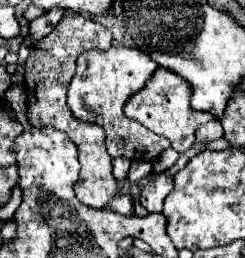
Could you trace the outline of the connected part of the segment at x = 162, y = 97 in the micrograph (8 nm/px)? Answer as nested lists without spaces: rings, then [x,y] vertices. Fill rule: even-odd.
[[[157,68],[155,74],[151,76],[151,80],[145,84],[145,88],[135,92],[127,100],[123,112],[125,112],[127,118],[133,118],[133,120],[141,122],[145,128],[153,130],[155,134],[165,136],[179,154],[183,154],[185,150],[189,150],[193,146],[195,128],[199,124],[205,124],[205,122],[215,118],[209,112],[197,112],[189,106],[187,82],[183,78],[179,78],[177,74],[173,74],[171,70],[167,70],[167,68]]]

